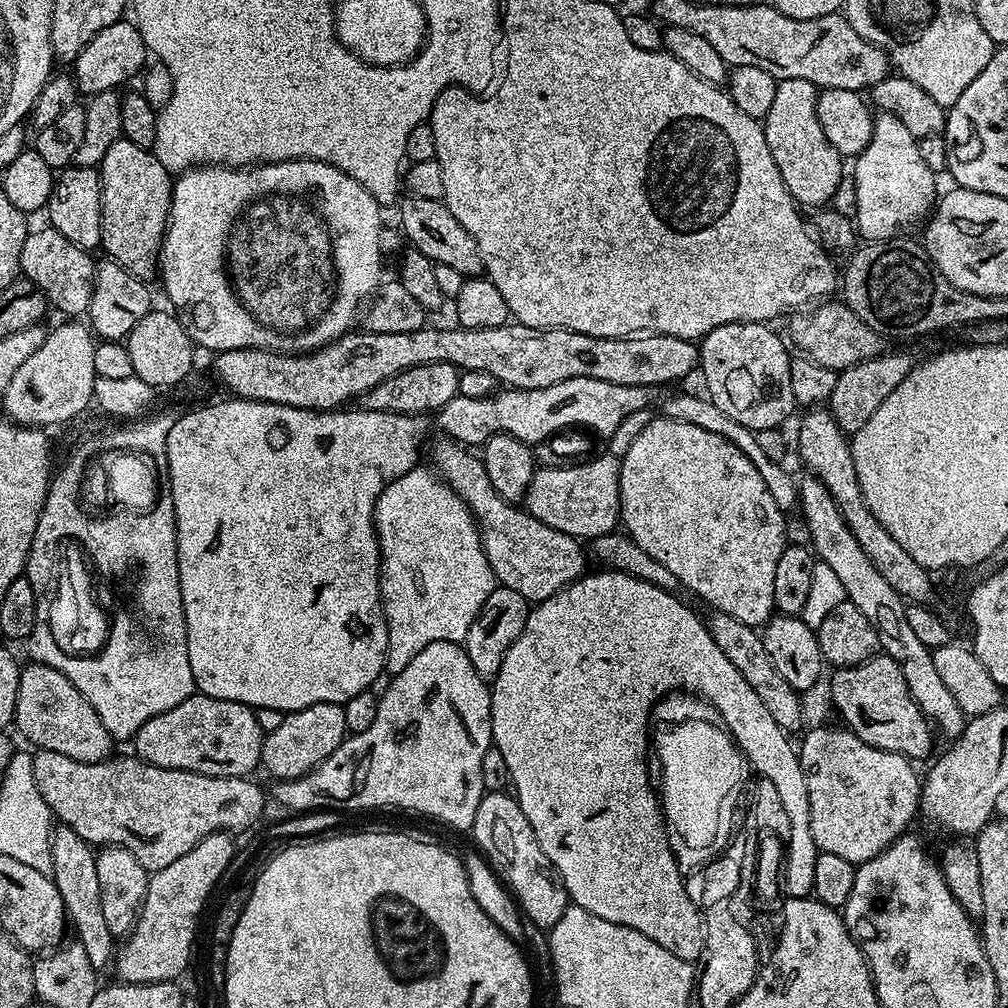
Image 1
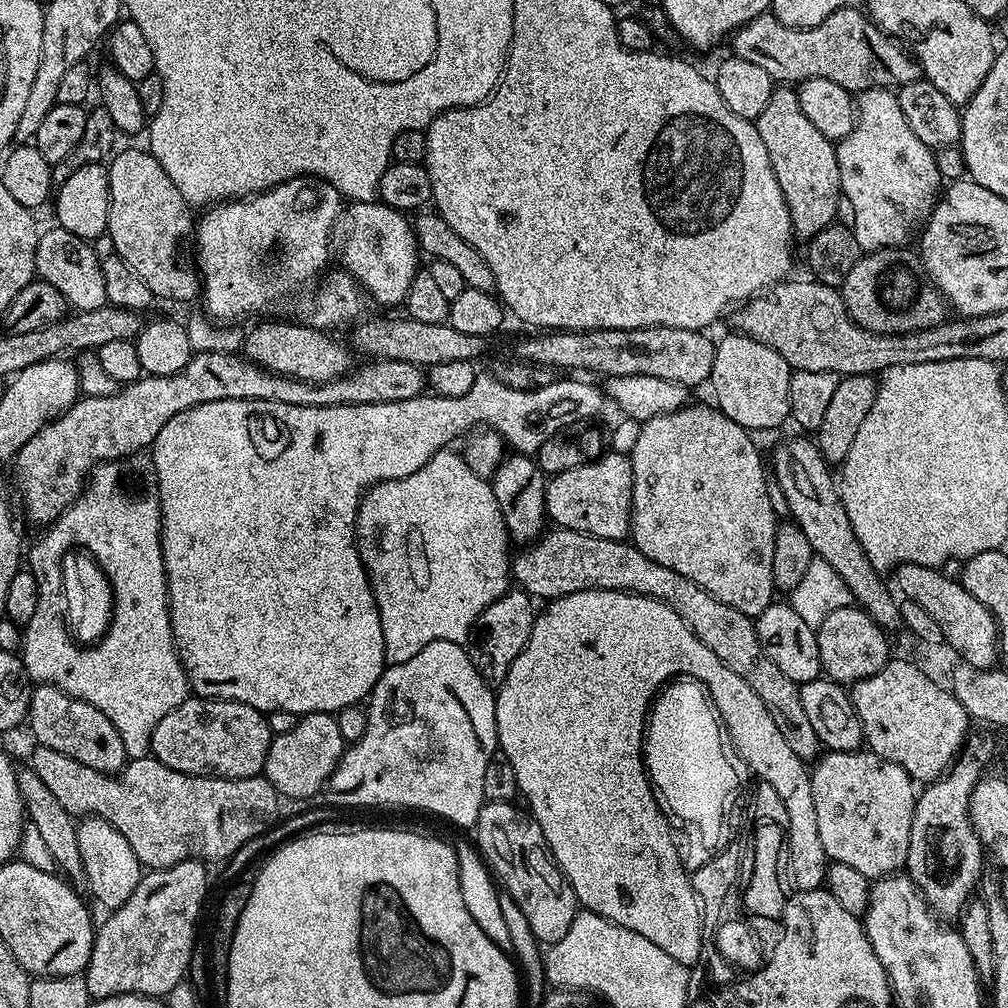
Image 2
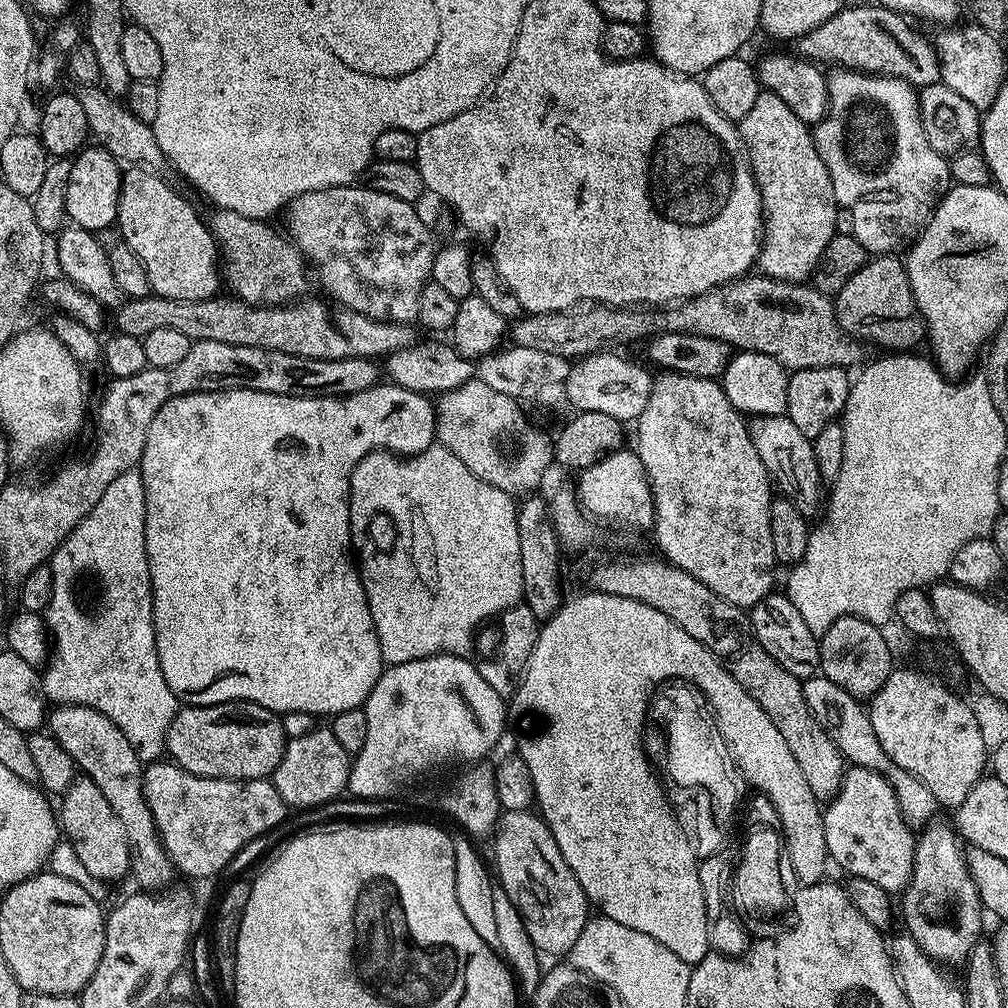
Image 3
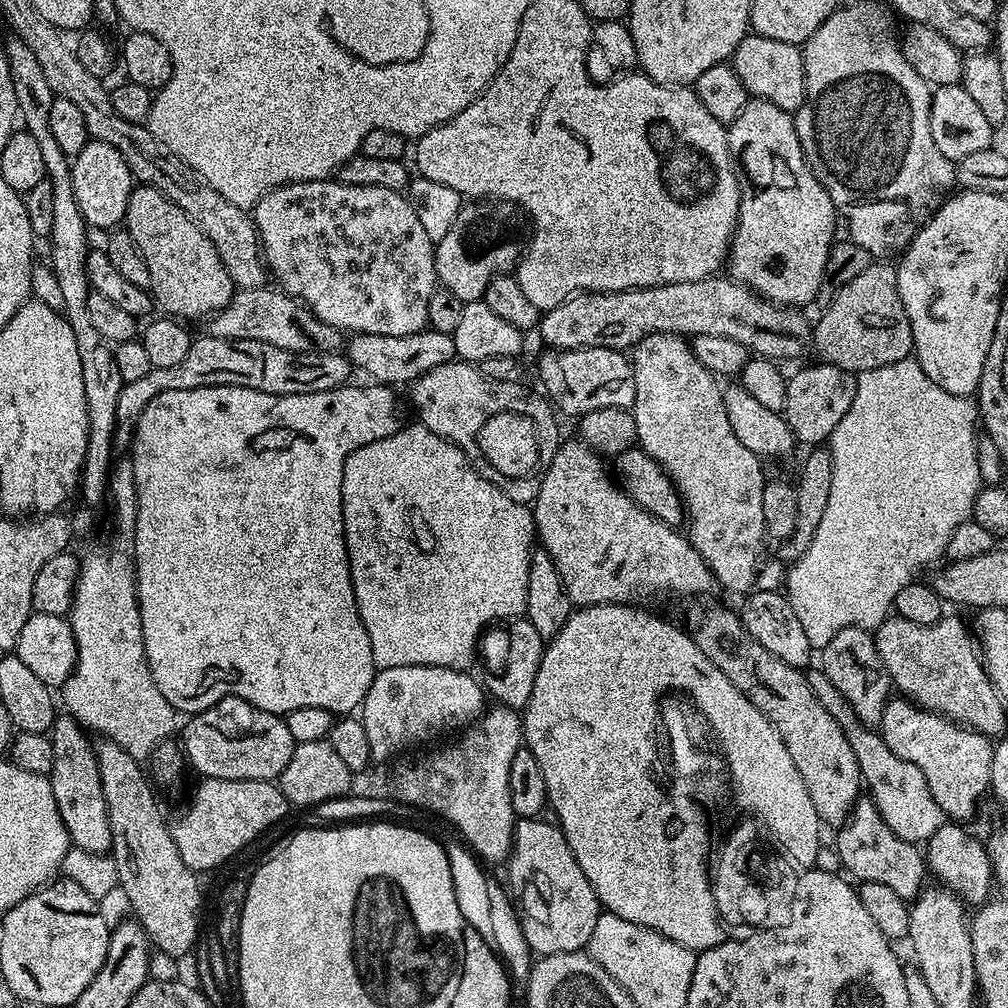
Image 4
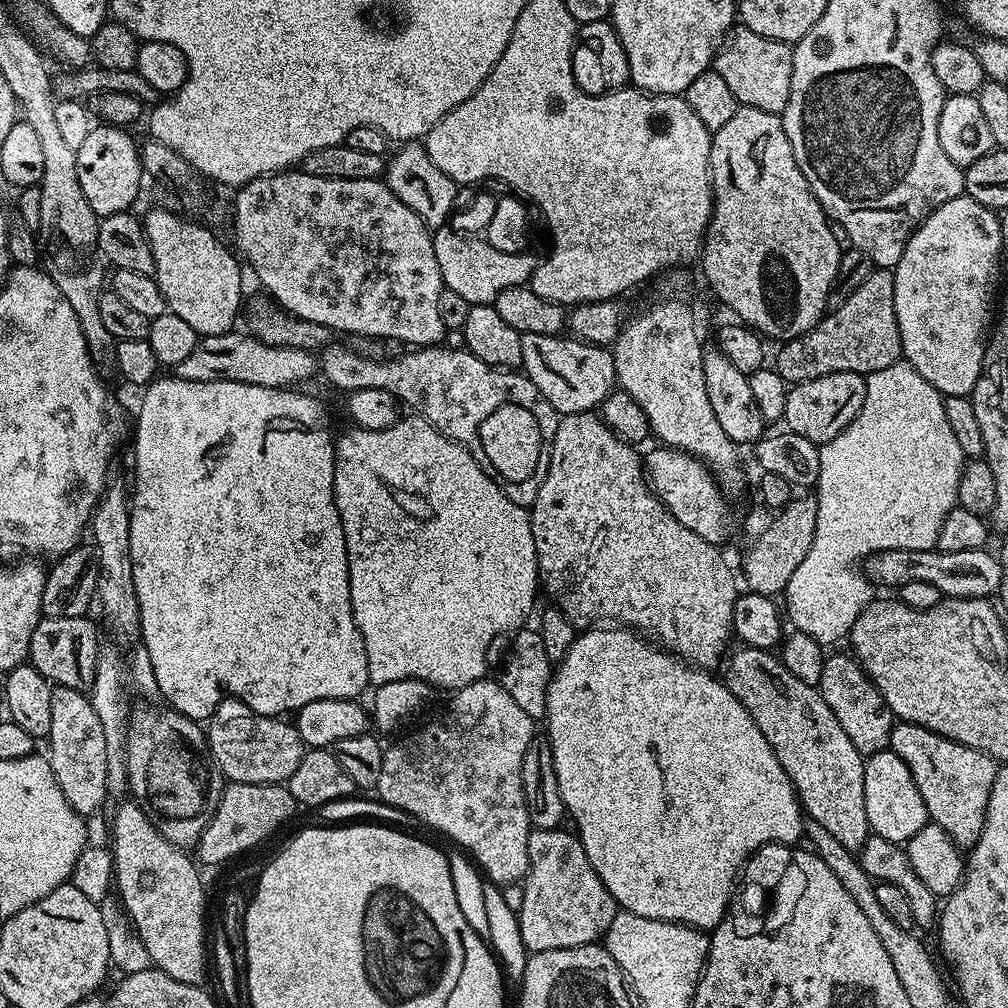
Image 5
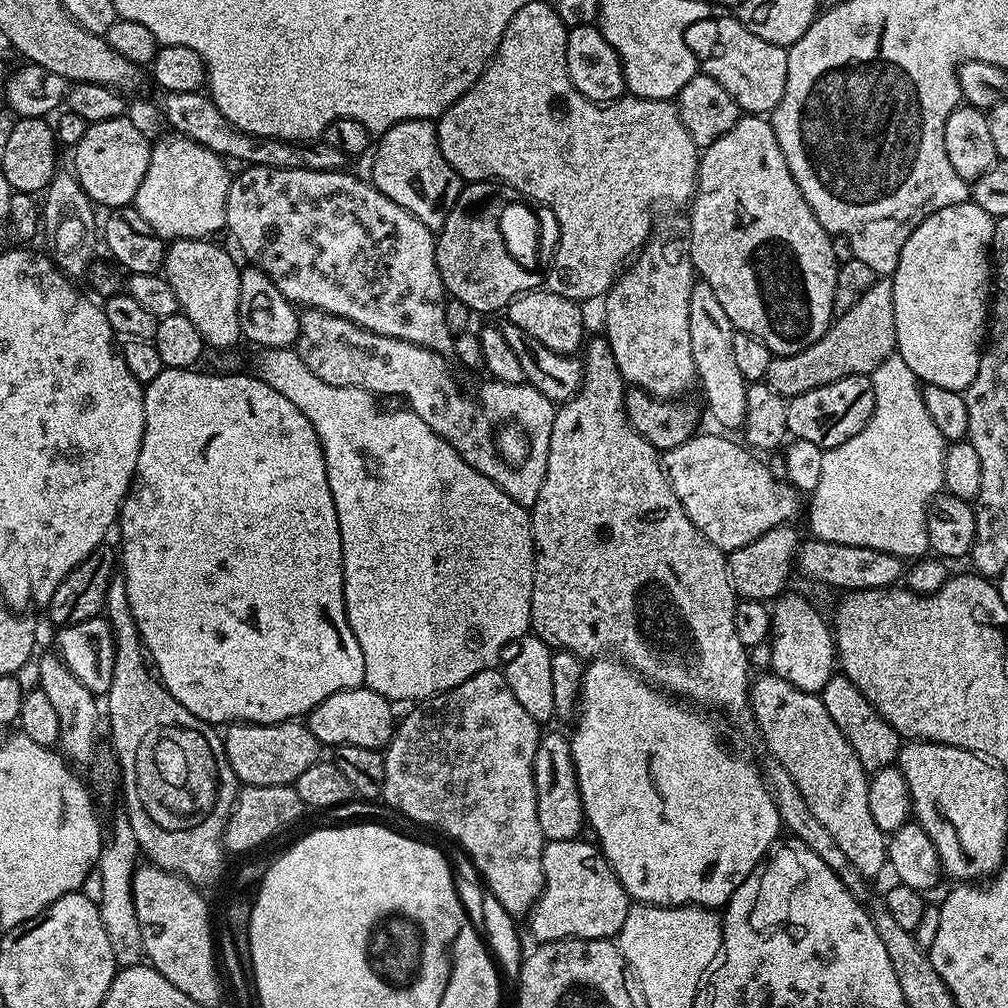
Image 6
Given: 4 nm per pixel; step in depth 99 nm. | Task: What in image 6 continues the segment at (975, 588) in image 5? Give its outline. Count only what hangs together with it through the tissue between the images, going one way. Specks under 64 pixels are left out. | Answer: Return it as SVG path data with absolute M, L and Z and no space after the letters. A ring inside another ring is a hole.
M815 538L801 543L794 564L806 579L821 580L832 588L844 588L848 592L891 588L901 583L906 571L905 561L886 550L874 550L870 546L842 546Z

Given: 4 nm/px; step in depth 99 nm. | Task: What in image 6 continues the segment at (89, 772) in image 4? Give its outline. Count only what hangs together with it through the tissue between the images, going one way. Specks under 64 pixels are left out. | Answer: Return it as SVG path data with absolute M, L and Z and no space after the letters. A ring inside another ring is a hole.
M59 655L44 656L40 660L39 688L46 694L50 706L54 706L54 714L58 714L58 730L60 738L58 748L73 765L91 765L98 755L96 735L102 732L102 708L96 705L97 697L65 666Z

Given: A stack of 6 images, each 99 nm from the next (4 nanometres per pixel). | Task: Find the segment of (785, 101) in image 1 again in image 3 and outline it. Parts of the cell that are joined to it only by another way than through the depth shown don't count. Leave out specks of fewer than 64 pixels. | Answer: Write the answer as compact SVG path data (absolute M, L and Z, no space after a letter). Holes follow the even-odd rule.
M761 90L758 94L758 99L756 99L753 108L750 110L750 114L746 114L746 118L739 121L738 127L746 147L748 160L752 163L752 172L756 175L756 184L760 187L760 196L764 199L764 214L766 219L758 257L759 271L765 276L773 276L775 280L788 280L791 284L807 281L812 273L815 272L818 262L822 258L822 250L838 232L838 228L836 228L838 205L836 203L836 195L834 194L834 182L830 180L830 170L826 170L826 162L822 162L822 158L818 154L816 143L812 137L812 128L804 124L802 118L798 118L798 114L794 114L794 110L790 110L790 106L786 106L786 102L782 102L782 98L778 98L778 94L767 90Z

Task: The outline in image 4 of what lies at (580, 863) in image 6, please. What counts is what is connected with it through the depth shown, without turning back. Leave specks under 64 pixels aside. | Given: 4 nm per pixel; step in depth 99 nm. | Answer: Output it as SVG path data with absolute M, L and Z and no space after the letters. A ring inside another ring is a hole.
M544 818L517 819L512 835L512 854L506 861L508 880L512 883L515 903L518 905L522 930L531 951L540 956L549 956L555 952L579 952L587 949L590 934L602 911L600 899L594 894L594 886L586 882L582 866L574 858L570 846L564 837L564 831L555 823L547 824Z

